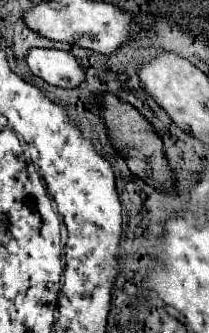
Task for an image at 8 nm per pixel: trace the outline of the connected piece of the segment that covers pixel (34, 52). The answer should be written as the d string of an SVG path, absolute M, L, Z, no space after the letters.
M31 48L27 52L27 68L47 84L61 88L75 88L85 78L81 64L69 52L61 50Z

